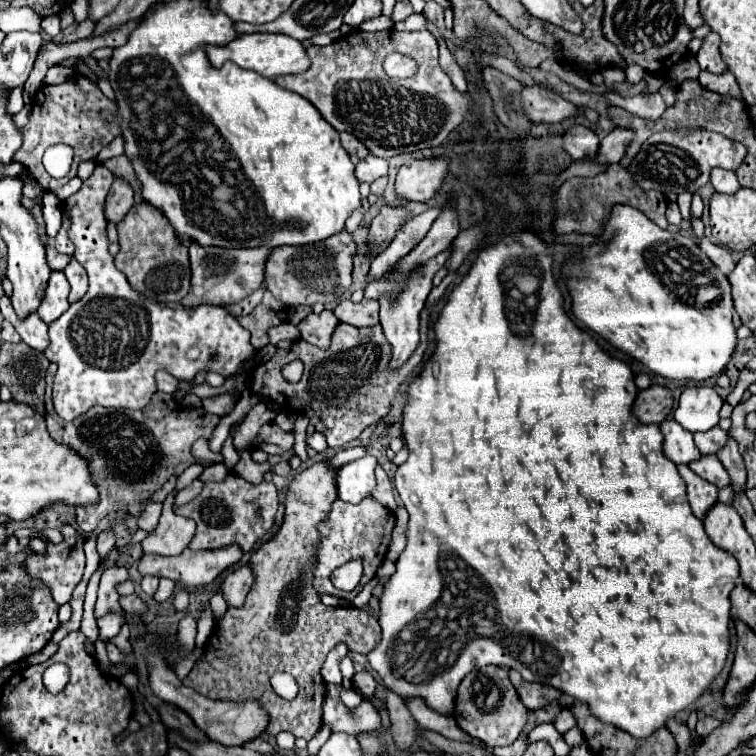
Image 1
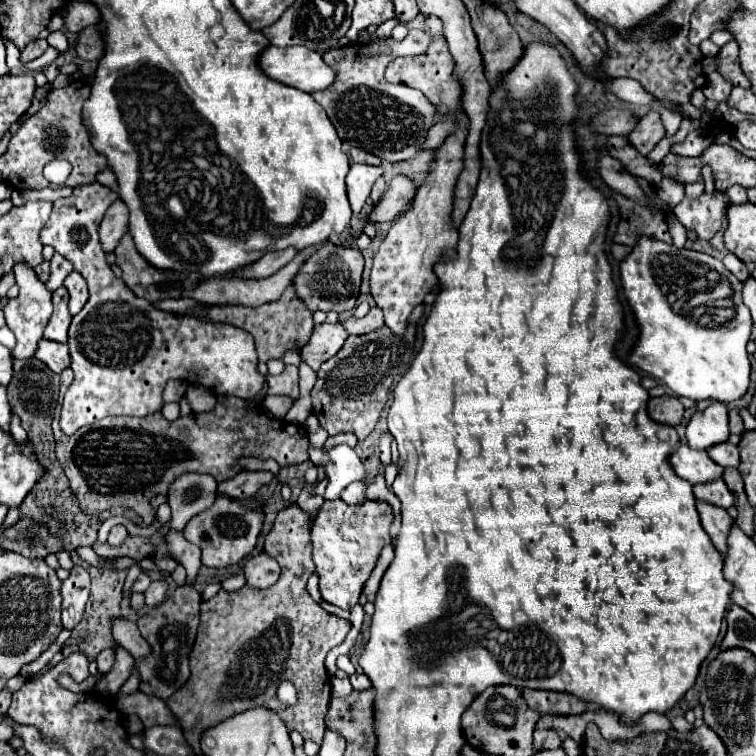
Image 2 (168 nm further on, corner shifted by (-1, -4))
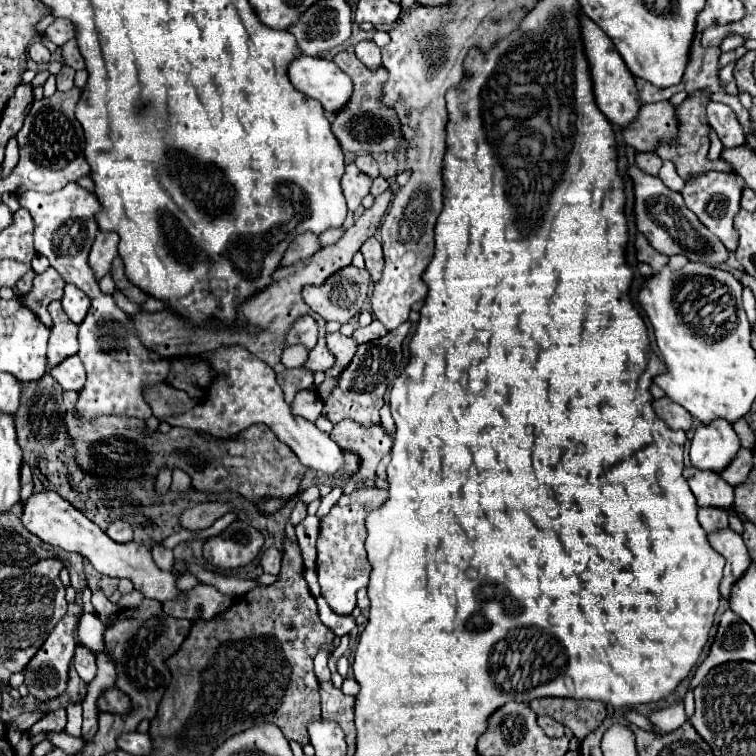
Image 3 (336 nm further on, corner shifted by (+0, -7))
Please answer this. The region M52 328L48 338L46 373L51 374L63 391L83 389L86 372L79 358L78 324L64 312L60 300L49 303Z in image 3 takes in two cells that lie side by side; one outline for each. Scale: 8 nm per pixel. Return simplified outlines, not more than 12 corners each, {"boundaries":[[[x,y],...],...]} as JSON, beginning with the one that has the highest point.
{"boundaries":[[[60,300],[49,303],[52,318],[46,357],[55,366],[78,354],[78,324]],[[78,354],[46,365],[63,391],[79,393],[86,381]]]}

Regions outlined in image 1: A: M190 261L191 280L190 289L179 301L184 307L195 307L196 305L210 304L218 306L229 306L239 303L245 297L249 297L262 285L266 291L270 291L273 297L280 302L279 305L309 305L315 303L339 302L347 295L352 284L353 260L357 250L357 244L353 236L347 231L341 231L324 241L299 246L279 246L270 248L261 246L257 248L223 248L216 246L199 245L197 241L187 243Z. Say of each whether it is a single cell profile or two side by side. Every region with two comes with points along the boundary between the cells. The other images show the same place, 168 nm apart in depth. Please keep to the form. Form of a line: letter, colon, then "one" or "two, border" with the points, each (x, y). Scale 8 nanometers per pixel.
A: two, border (272, 248), (264, 260), (263, 284)

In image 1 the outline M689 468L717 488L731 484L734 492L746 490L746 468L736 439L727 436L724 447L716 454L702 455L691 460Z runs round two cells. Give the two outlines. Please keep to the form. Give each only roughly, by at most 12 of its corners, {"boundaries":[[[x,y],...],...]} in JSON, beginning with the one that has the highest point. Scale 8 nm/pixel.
{"boundaries":[[[736,439],[716,453],[734,492],[746,490],[746,468]],[[716,454],[691,460],[691,471],[717,488],[730,485],[730,477]]]}

